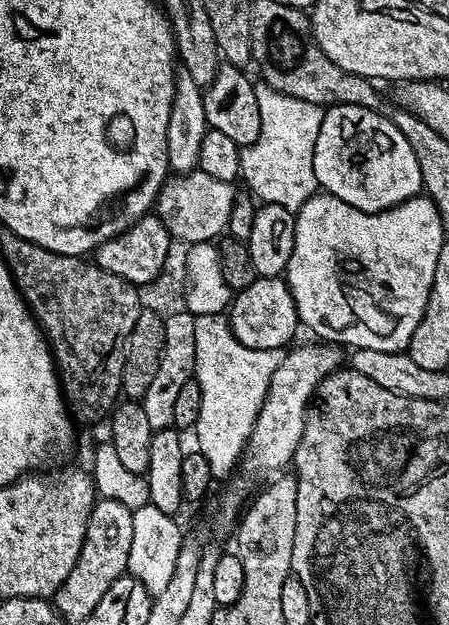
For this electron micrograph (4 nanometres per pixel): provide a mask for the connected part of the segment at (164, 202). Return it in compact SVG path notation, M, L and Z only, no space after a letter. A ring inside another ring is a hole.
M199 168L183 176L169 176L156 197L154 213L177 243L211 242L227 231L230 212L236 203L238 190L226 180L218 180Z

